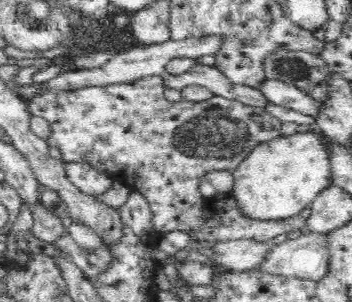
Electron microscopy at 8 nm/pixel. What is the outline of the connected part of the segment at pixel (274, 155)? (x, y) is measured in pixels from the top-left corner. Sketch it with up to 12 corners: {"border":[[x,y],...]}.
{"border":[[311,131],[261,142],[230,171],[244,218],[298,216],[332,183]]}

